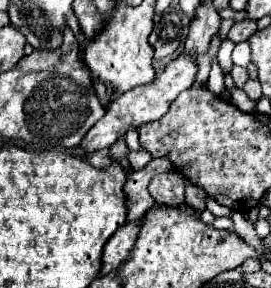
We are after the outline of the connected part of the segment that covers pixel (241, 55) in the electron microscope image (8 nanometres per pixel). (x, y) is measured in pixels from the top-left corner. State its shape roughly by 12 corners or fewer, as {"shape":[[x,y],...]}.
{"shape":[[248,42],[236,44],[232,60],[236,66],[248,66]]}

